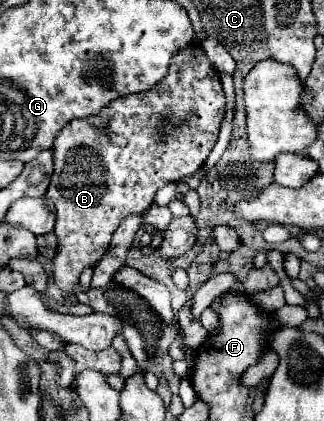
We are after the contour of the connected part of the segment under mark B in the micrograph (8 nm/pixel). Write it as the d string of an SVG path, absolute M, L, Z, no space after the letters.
M190 44L190 48L180 50L170 60L170 70L154 90L146 94L130 94L117 98L90 118L78 118L68 122L54 140L54 174L46 198L56 206L56 228L58 252L54 256L54 280L64 290L64 300L72 304L76 300L72 288L84 268L94 266L102 254L108 250L110 238L120 222L130 216L142 216L154 202L156 192L186 176L196 172L212 152L220 124L226 114L226 96L220 84L220 76L210 64L206 52L200 44Z

